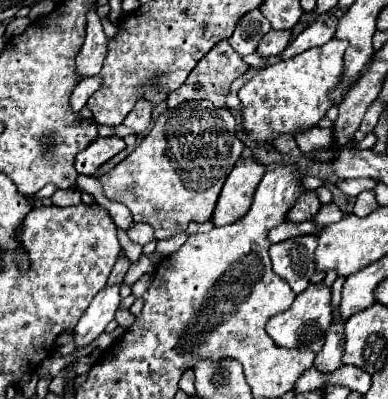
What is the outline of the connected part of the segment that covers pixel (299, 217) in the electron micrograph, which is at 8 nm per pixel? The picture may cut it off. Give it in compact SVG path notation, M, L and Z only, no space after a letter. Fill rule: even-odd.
M305 191L295 199L293 207L285 213L285 221L289 221L289 223L311 221L315 217L315 213L319 211L319 207L321 207L321 201L319 201L317 193L315 191Z

